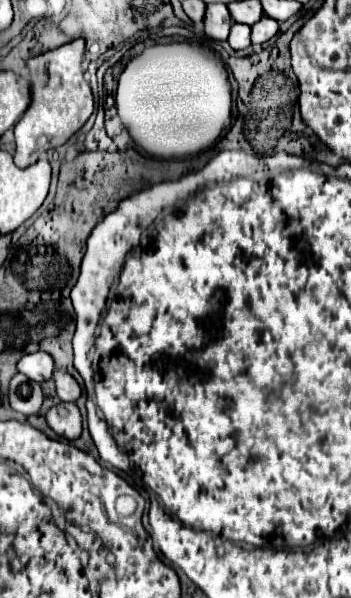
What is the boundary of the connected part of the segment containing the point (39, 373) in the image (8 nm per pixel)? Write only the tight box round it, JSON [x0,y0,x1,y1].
[16,352,54,382]

